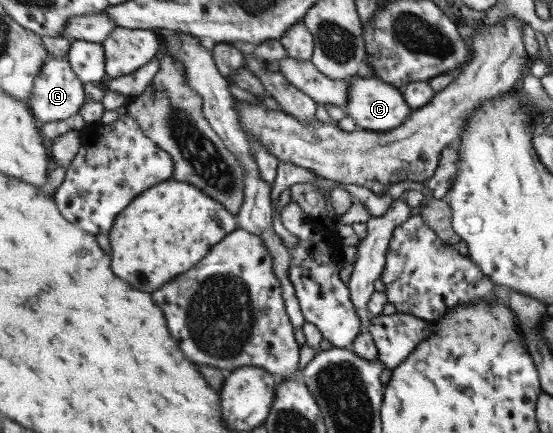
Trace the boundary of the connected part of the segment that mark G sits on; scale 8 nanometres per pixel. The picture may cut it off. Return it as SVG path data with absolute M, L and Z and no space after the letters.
M48 55L42 72L36 77L34 91L27 102L39 123L63 121L78 115L83 103L87 100L84 95L85 87L86 84L79 79L68 57L56 58Z

